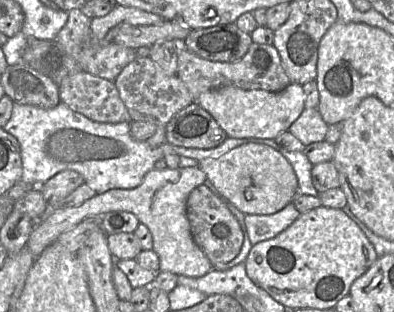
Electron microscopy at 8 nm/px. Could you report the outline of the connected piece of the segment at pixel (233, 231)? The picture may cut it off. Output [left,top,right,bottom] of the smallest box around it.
[186,180,248,270]

